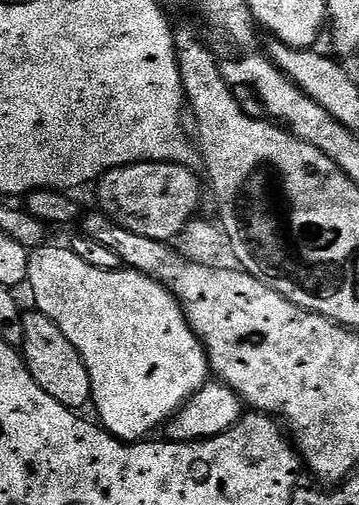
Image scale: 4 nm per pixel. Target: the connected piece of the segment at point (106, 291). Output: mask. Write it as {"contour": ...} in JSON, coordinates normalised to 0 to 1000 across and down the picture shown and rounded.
{"contour":[[[125,483],[81,501],[72,566],[75,572],[89,572],[89,590],[100,596],[97,612],[109,620],[128,624],[173,657],[173,665],[184,665],[184,673],[195,673],[195,681],[206,681],[206,689],[220,697],[223,709],[240,721],[240,737],[251,745],[251,760],[256,762],[253,802],[259,806],[267,804],[270,824],[265,822],[265,826],[273,830],[276,842],[287,844],[301,857],[320,859],[326,867],[348,875],[409,869],[421,861],[412,859],[421,851],[437,850],[435,853],[443,853],[465,838],[468,830],[482,828],[582,754],[579,699],[568,693],[565,679],[557,677],[554,665],[535,653],[535,646],[524,638],[524,628],[513,624],[513,614],[504,610],[499,594],[468,568],[454,566],[432,550],[421,550],[409,543],[393,543],[390,537],[365,531],[287,535],[270,527],[240,523],[240,515],[228,515],[195,491],[173,495],[162,487]]]}

